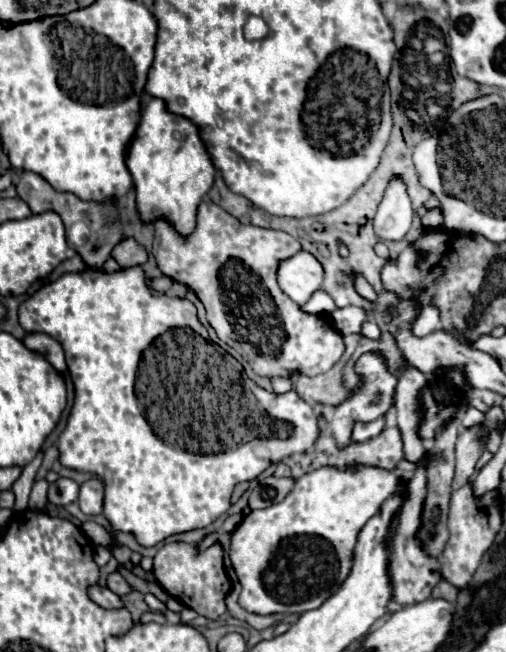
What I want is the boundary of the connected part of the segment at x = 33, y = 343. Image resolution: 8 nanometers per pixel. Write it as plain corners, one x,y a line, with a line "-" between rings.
28,334
24,338
24,344
32,352
40,352
58,372
66,372
66,360
64,360
64,350
62,346
50,338
48,334

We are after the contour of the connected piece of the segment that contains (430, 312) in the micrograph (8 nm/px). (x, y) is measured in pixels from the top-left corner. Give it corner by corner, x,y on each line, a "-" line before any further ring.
435,306
422,308
422,316
416,322
416,328
412,329
415,336
422,337
422,334
429,334
430,332
440,329
439,309

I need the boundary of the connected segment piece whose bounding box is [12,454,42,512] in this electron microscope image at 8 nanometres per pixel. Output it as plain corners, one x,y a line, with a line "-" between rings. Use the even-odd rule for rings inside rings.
38,454
24,470
22,470
22,476
14,482
12,486
12,492
16,494
16,504
14,504
14,510
16,512
22,512
28,508
28,496
30,496
30,488
34,484
34,478
36,478
36,470
42,462
42,454

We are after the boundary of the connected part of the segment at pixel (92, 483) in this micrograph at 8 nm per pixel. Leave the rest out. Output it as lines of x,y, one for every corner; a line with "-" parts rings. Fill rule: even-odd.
90,478
80,486
80,510
84,514
96,516
102,512
102,498
104,498
104,484
98,478

